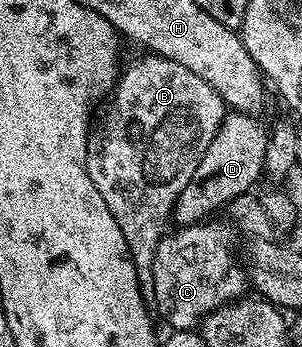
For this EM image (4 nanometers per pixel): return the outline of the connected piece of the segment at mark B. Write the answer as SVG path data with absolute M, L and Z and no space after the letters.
M147 53L145 57L121 71L112 91L114 103L106 116L106 127L88 150L88 176L104 196L112 220L124 232L142 298L154 312L158 308L154 287L156 248L167 233L166 225L171 225L174 202L184 192L184 184L192 180L208 144L216 140L228 107L212 85L184 64L158 54Z

